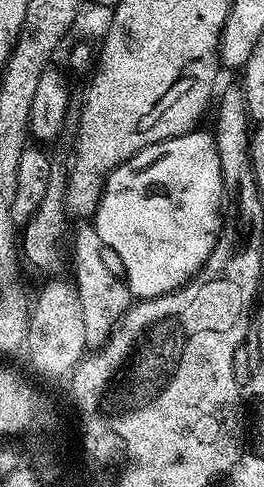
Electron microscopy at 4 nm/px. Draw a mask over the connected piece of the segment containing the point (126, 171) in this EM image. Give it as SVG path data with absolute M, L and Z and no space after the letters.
M209 130L207 132L201 131L184 132L181 136L147 146L143 151L136 152L127 162L118 165L105 177L105 188L101 191L101 200L97 204L95 213L95 225L104 247L110 253L113 251L117 255L117 260L121 263L119 268L123 273L123 279L134 297L150 300L167 292L175 291L182 284L194 279L199 269L207 262L209 255L213 253L217 234L221 231L223 223L223 193L226 191L226 186L219 170L219 150L217 144L213 141L213 132Z

